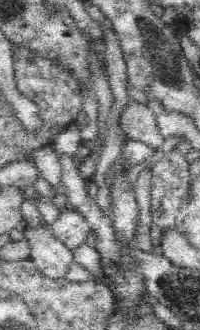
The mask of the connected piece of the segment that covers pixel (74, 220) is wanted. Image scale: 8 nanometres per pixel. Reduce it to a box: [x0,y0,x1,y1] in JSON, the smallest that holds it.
[50,208,90,252]

